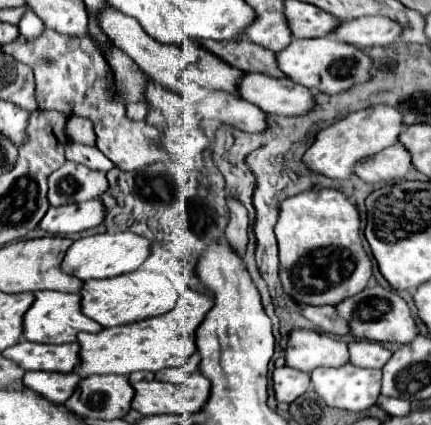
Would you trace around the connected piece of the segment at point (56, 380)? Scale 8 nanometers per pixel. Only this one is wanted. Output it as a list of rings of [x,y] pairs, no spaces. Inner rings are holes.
[[[25,372],[23,376],[23,384],[59,404],[67,402],[67,398],[75,392],[79,380],[81,380],[79,374],[59,374],[59,372]]]

